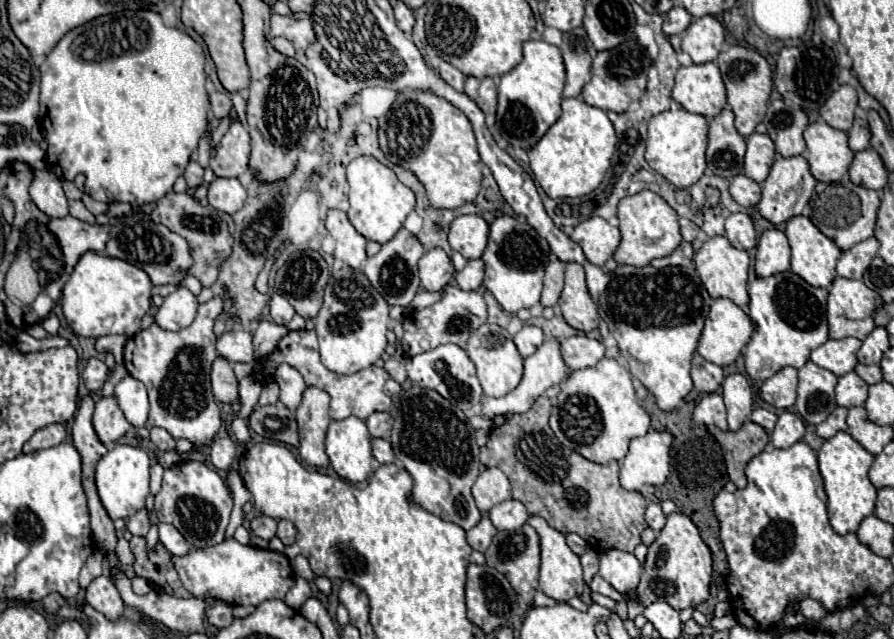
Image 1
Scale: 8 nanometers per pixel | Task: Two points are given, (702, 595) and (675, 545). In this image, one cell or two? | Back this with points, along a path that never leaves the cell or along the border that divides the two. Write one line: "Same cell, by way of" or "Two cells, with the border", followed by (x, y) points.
Same cell, by way of (683, 571)

